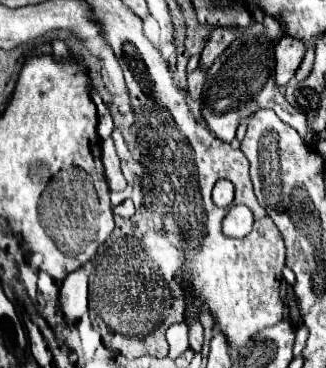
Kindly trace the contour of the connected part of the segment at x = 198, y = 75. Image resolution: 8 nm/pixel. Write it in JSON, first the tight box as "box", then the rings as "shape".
{"box":[187,70,205,96],"shape":[[[195,70],[193,74],[189,74],[189,78],[187,78],[187,96],[201,96],[203,82],[205,82],[205,72]]]}

